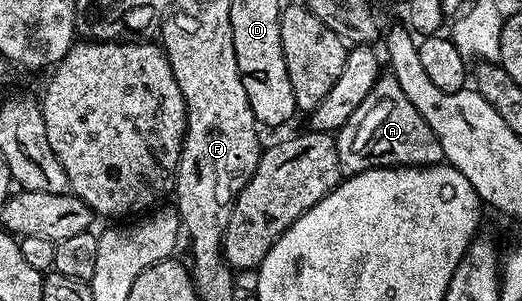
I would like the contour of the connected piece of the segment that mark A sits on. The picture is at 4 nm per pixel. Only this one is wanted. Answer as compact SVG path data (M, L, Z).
M383 72L372 91L364 95L360 107L337 130L338 162L343 174L353 175L369 169L392 169L399 165L436 165L443 160L440 139L426 120L412 107L393 73Z

